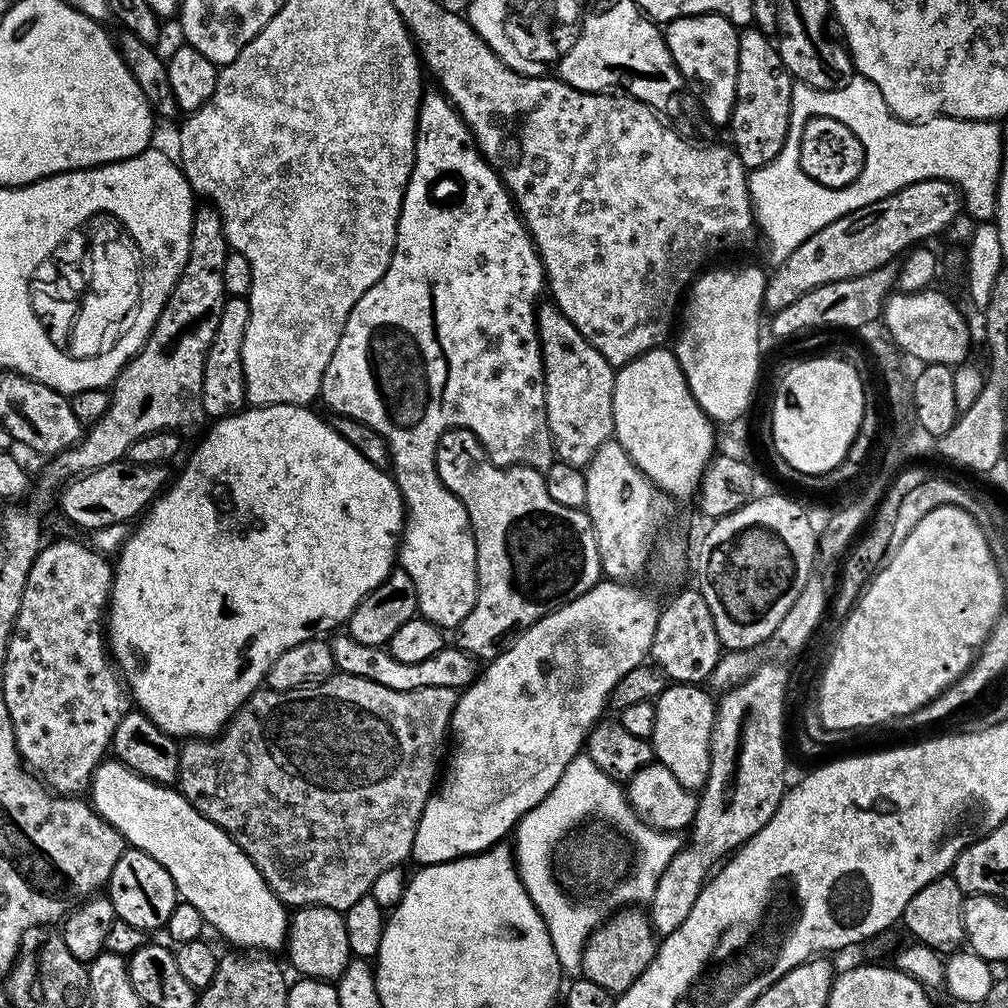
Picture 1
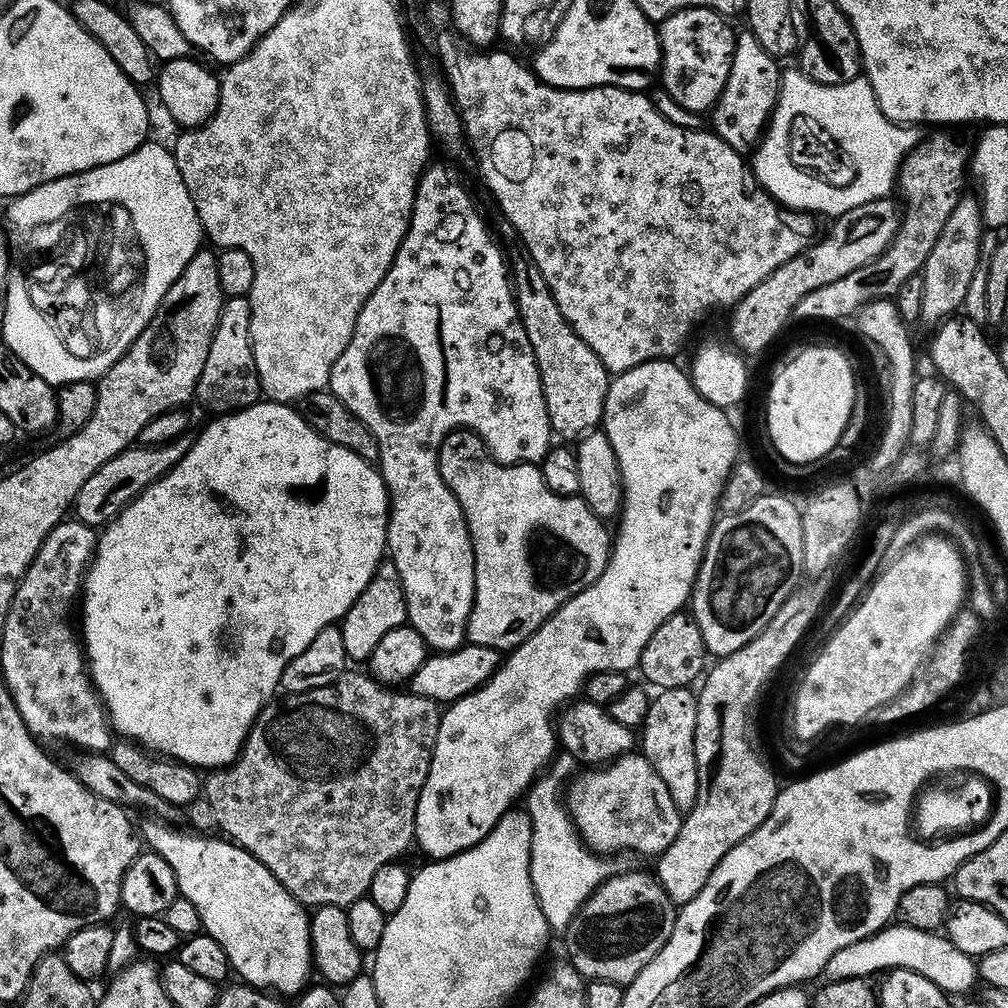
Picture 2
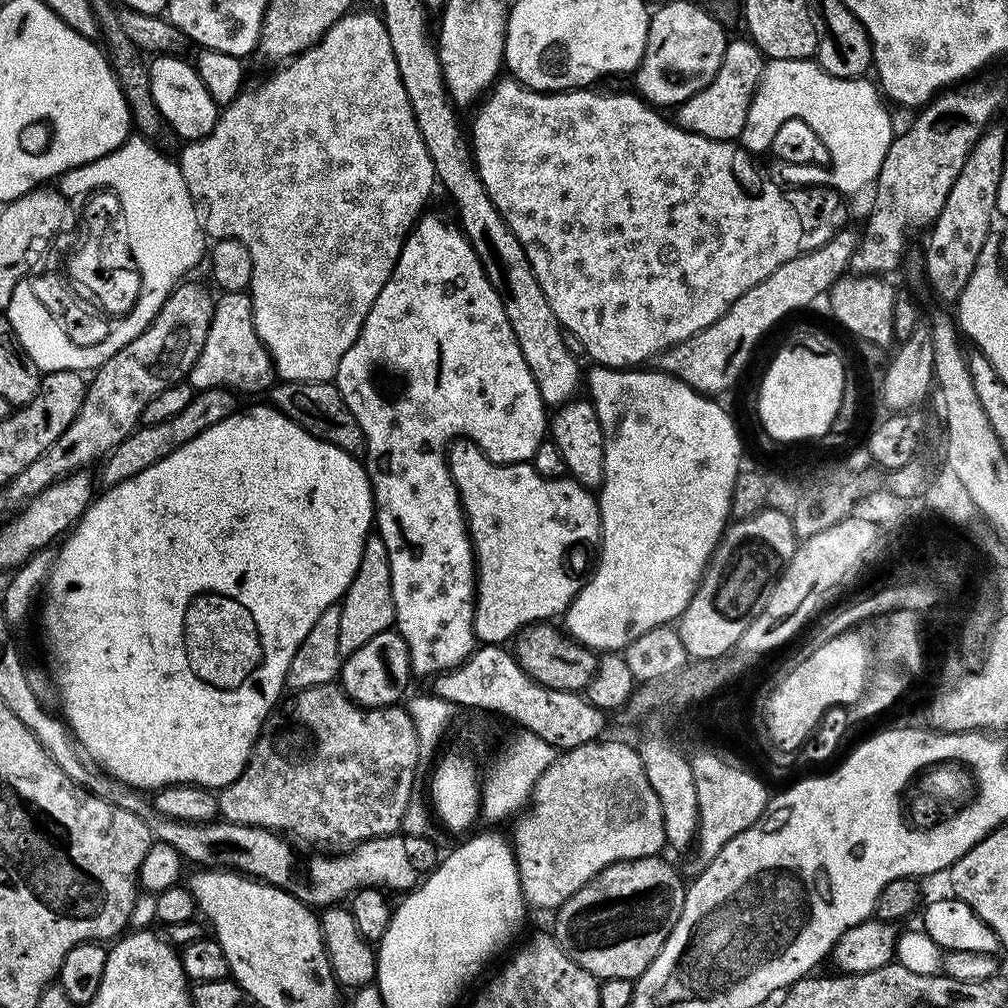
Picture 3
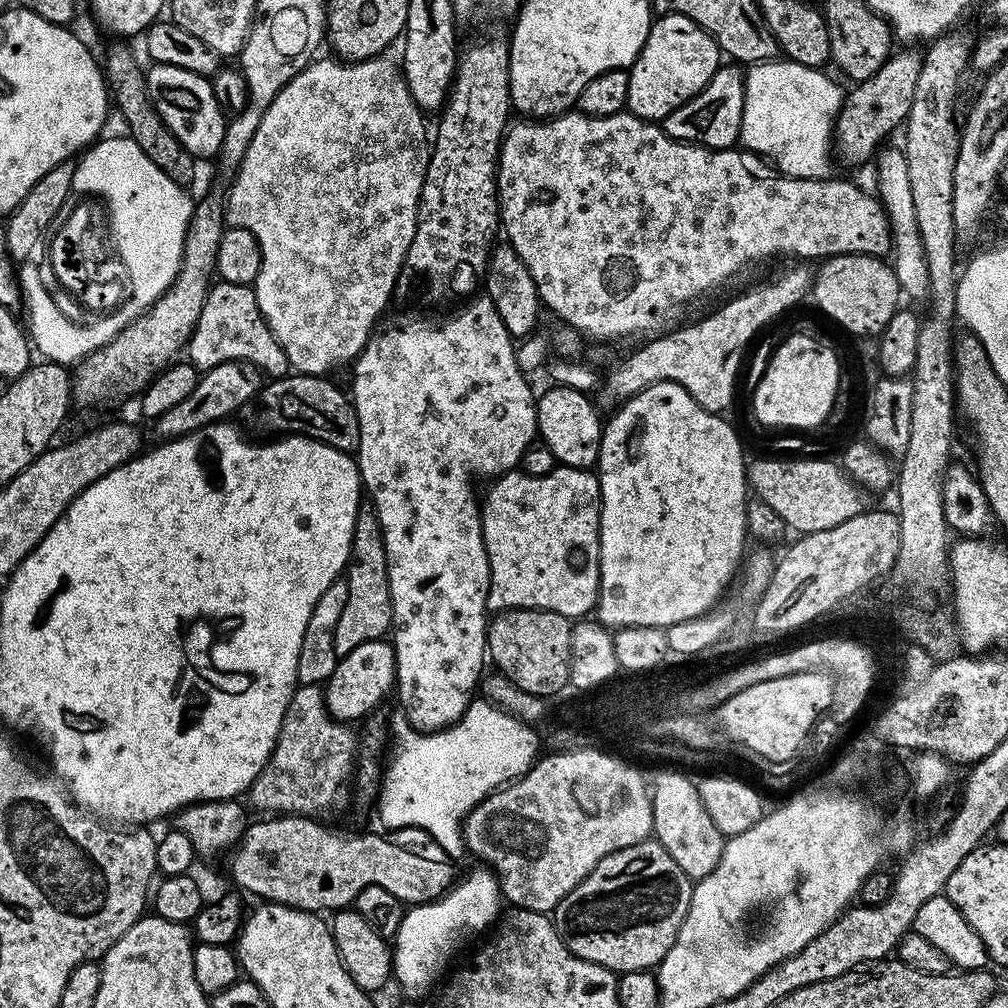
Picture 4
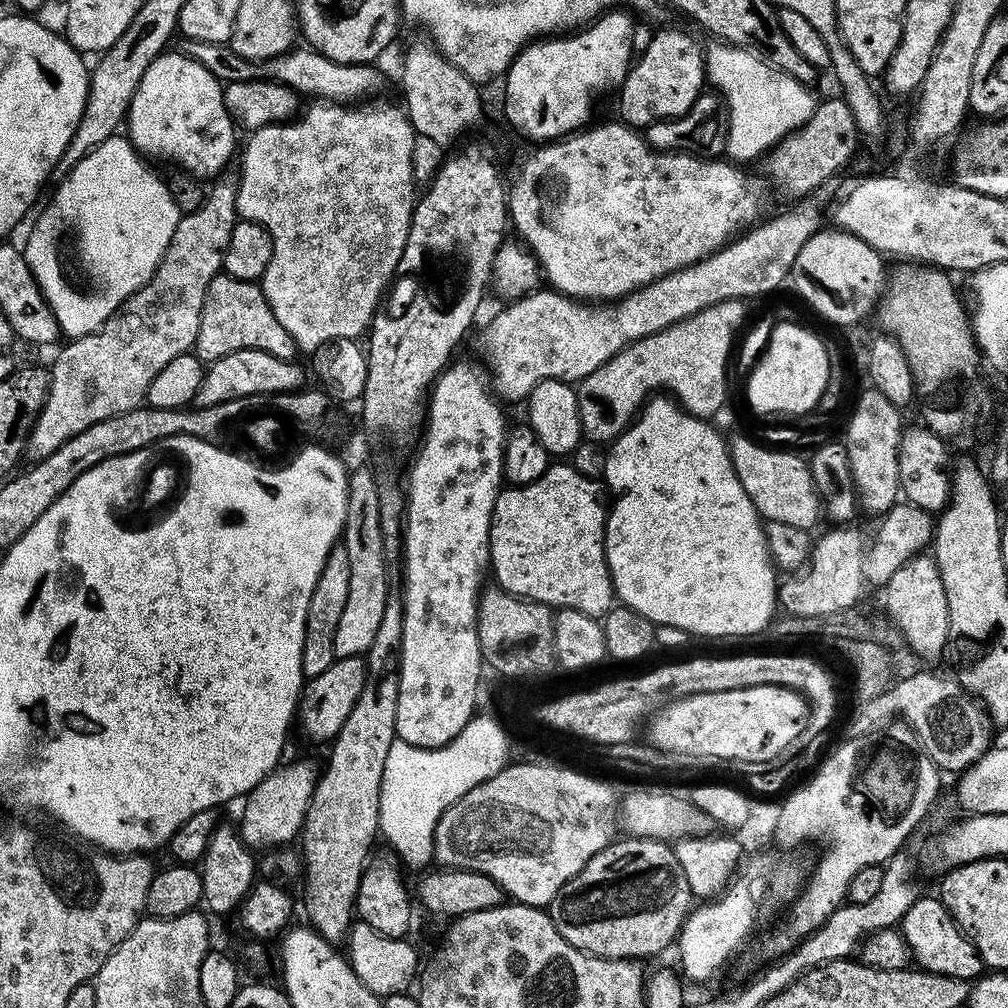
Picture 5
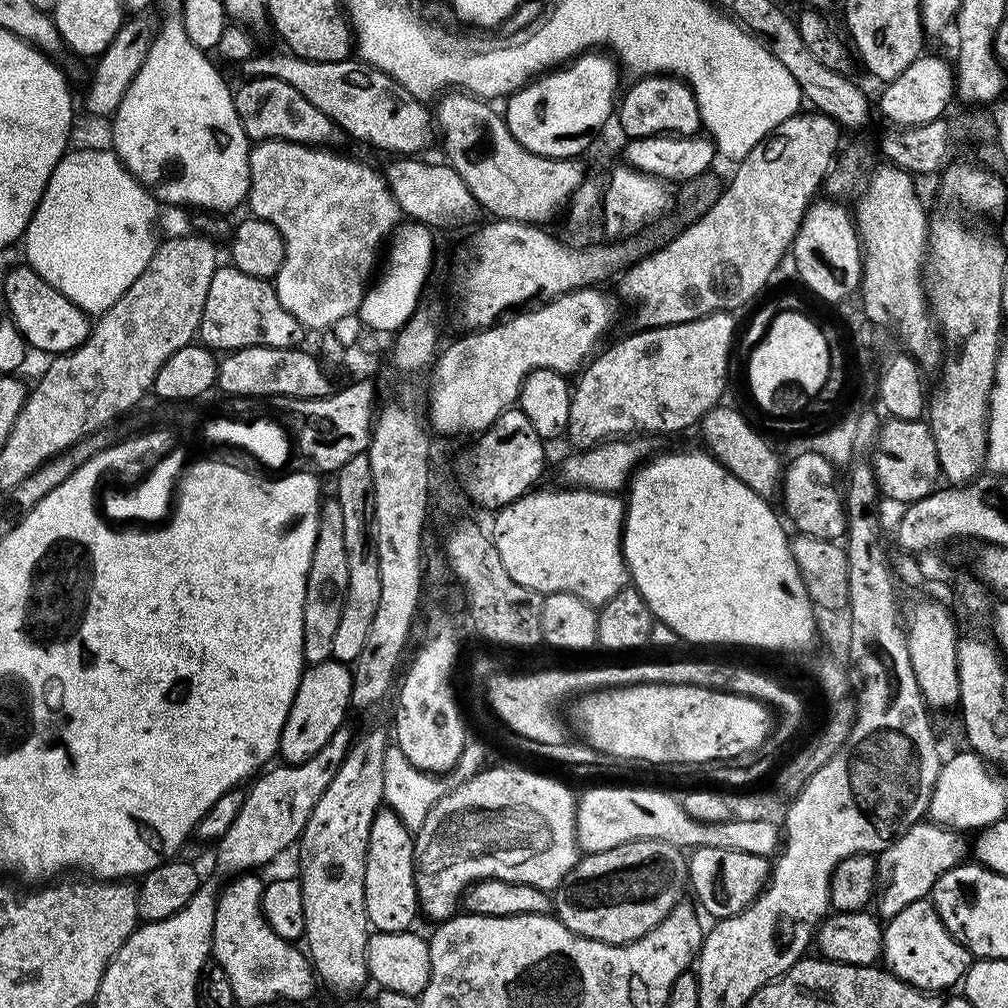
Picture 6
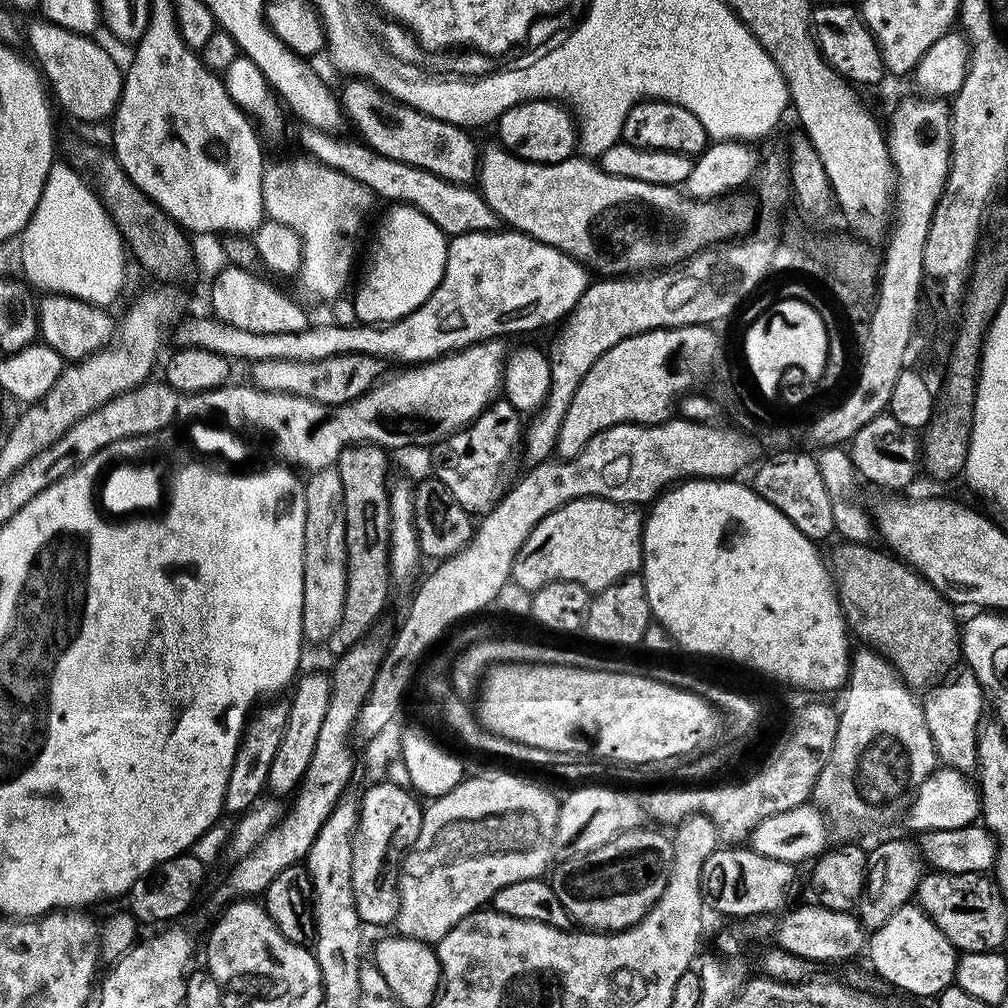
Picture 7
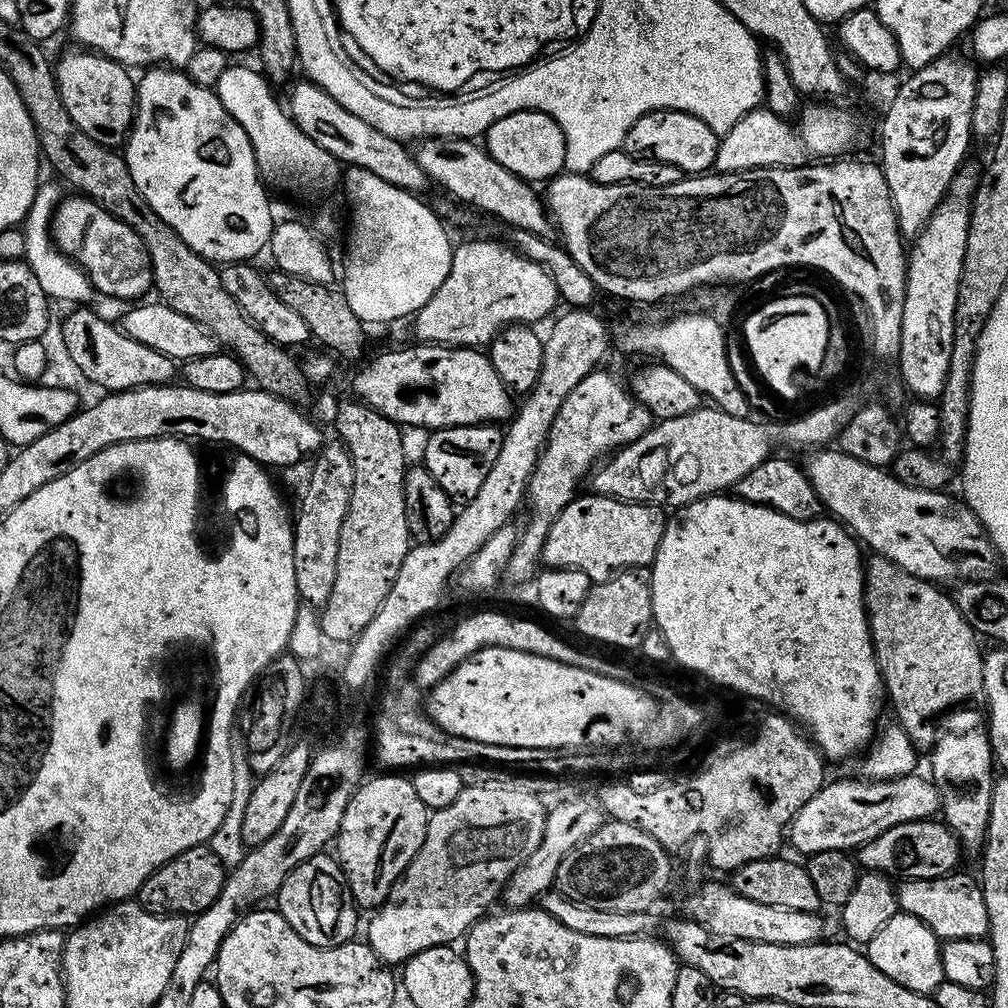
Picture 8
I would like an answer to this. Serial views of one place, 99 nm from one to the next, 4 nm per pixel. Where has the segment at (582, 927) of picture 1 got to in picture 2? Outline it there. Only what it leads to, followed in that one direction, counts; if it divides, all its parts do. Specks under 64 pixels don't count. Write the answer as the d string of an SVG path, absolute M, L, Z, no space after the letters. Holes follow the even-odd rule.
M561 751L549 763L546 771L532 782L526 793L532 814L532 857L530 858L530 874L536 896L542 906L542 914L546 914L549 929L567 929L574 914L590 898L590 894L602 881L610 875L607 859L593 852L583 840L568 814L562 789L566 781L577 771L578 762L569 752Z

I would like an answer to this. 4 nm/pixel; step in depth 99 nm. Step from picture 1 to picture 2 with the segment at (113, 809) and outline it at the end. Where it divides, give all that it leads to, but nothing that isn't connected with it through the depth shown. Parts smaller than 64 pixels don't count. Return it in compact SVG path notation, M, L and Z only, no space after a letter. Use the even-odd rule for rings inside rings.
M155 818L145 819L143 828L142 824L142 840L151 851L161 855L162 858L170 864L170 869L174 872L174 878L177 880L179 895L185 896L190 902L194 902L194 910L198 910L200 915L200 927L209 936L213 936L218 942L218 946L222 946L222 950L226 950L226 958L228 959L229 969L233 973L236 972L241 981L245 984L251 984L254 988L262 988L273 994L279 994L284 998L295 998L309 987L310 980L308 975L313 975L314 965L312 963L312 943L310 942L310 912L305 905L300 904L293 898L288 891L282 886L282 882L278 882L278 878L274 878L274 874L270 874L270 870L266 870L266 866L262 866L262 862L258 862L258 858L254 858L244 848L239 848L237 844L232 843L227 838L216 836L195 836L192 832L179 832L176 826L163 820Z

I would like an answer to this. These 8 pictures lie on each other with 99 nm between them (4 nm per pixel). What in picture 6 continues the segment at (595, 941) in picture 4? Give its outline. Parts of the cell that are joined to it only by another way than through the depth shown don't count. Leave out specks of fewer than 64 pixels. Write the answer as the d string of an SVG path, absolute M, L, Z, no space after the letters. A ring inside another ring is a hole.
M631 840L610 850L581 855L554 889L554 915L574 934L607 944L629 944L642 938L686 896L688 865L681 849L661 840Z

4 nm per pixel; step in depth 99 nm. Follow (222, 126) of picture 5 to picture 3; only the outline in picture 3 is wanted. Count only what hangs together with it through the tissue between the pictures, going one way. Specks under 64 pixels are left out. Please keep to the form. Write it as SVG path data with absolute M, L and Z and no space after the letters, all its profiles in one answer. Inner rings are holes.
M160 54L160 55L157 55L153 60L156 60L156 61L154 62L151 61L151 63L147 65L148 72L149 72L149 89L153 94L153 100L156 103L158 111L160 112L160 115L163 117L163 123L167 125L168 128L169 126L172 127L173 130L176 131L177 134L181 136L182 138L181 141L184 141L184 142L187 142L190 140L201 140L203 136L205 136L206 134L210 134L210 130L214 130L214 126L216 125L216 117L218 115L218 106L210 98L210 94L206 90L206 86L204 85L204 83L200 81L200 75L197 74L195 67L193 67L193 65L189 63L189 61L187 64L187 62L184 61L184 58L181 58L180 56L165 56L163 54Z

